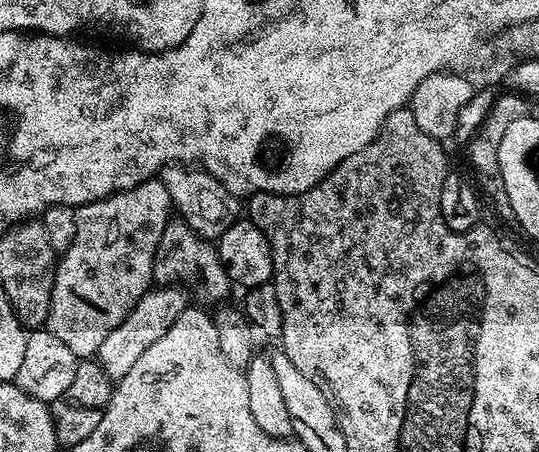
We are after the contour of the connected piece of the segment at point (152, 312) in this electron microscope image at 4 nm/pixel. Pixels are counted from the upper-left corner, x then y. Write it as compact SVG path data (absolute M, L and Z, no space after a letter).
M177 284L147 289L136 307L126 316L124 323L120 323L120 327L116 327L116 331L112 331L112 335L108 335L104 343L100 343L96 360L111 379L128 375L136 359L140 359L140 355L144 355L144 351L148 351L148 347L152 347L152 343L156 343L156 339L160 339L160 335L164 335L164 331L172 327L172 323L176 323L176 319L188 307L185 291L187 292L185 288Z

